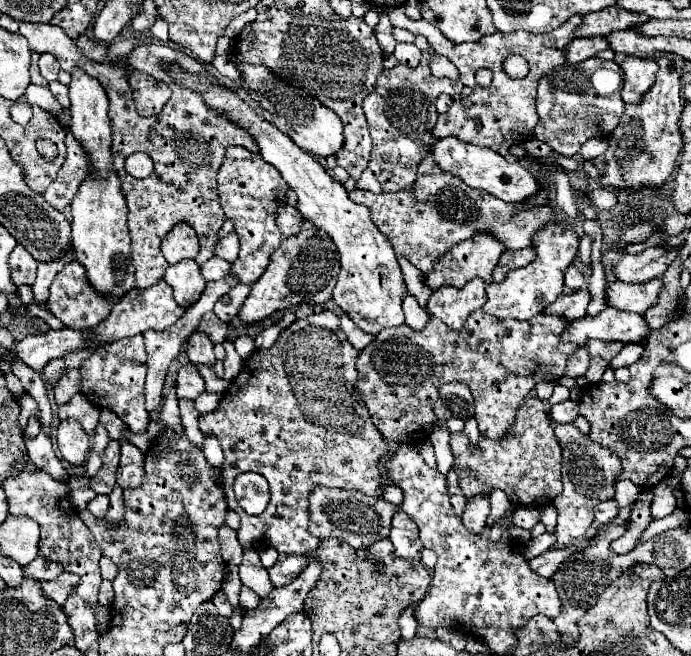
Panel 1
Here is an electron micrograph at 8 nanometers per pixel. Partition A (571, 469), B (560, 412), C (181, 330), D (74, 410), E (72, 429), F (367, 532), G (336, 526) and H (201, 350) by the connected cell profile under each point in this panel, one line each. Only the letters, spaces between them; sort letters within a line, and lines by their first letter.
A
B
C
D
E
F G
H

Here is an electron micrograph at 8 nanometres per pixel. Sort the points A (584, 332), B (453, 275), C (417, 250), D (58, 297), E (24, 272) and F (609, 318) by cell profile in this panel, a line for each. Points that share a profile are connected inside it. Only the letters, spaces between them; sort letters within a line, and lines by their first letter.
A F
B
C
D
E

